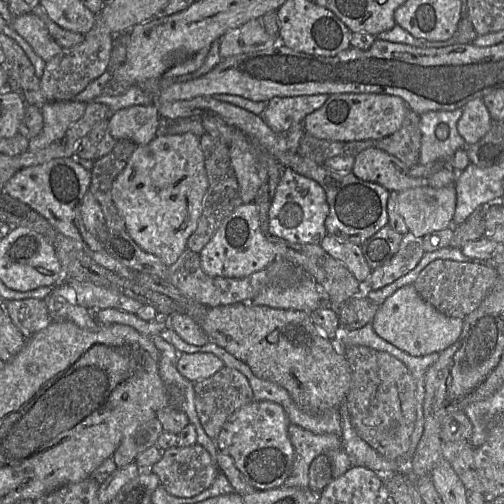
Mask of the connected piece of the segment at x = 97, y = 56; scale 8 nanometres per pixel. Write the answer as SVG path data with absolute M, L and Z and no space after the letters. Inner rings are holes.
M101 14L96 15L93 28L84 35L84 41L61 52L45 63L40 78L43 96L47 102L69 101L83 91L92 81L100 77L108 67L113 35L107 28Z

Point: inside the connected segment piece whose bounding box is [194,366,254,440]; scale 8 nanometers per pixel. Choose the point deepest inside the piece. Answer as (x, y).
(216, 398)

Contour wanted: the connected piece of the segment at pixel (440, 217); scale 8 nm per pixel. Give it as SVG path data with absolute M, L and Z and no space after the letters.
M428 185L409 188L397 196L397 212L408 232L416 237L452 226L456 209L454 185L434 188Z

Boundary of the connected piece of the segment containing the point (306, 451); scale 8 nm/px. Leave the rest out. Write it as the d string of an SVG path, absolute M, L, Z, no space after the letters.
M290 423L288 436L294 449L291 472L284 481L284 487L309 487L309 468L320 454L343 448L343 442L335 434L316 434Z

